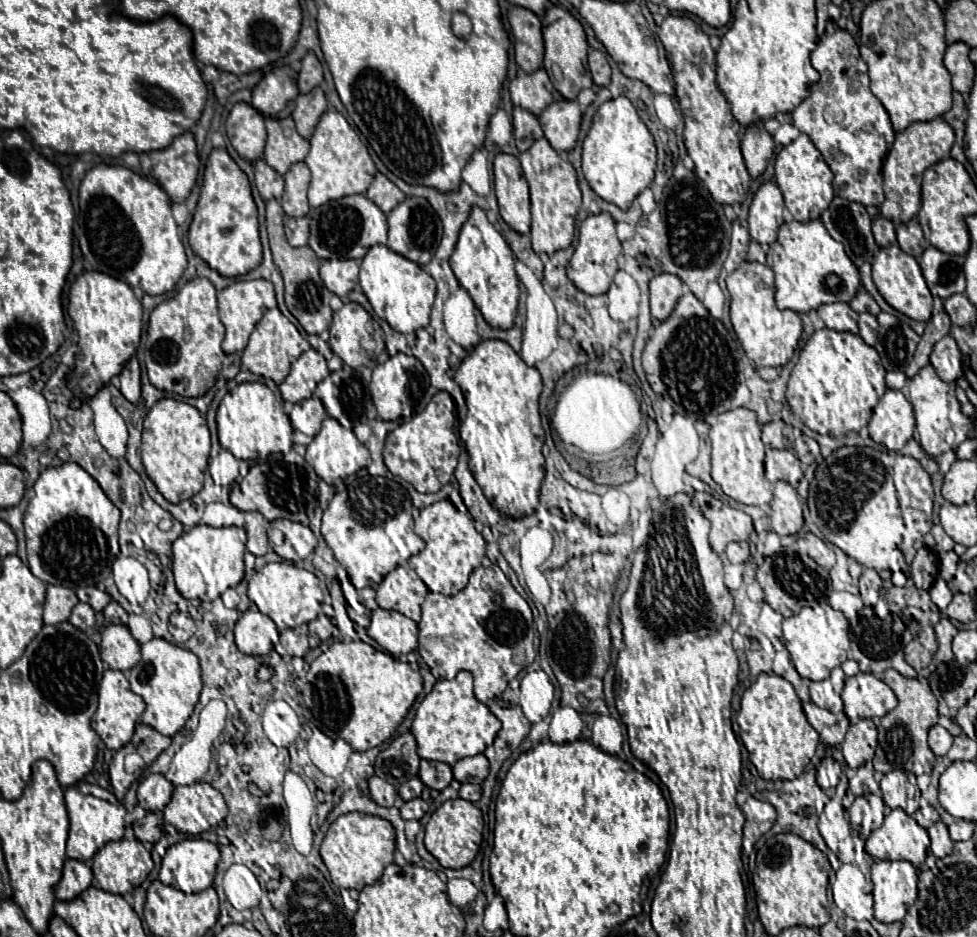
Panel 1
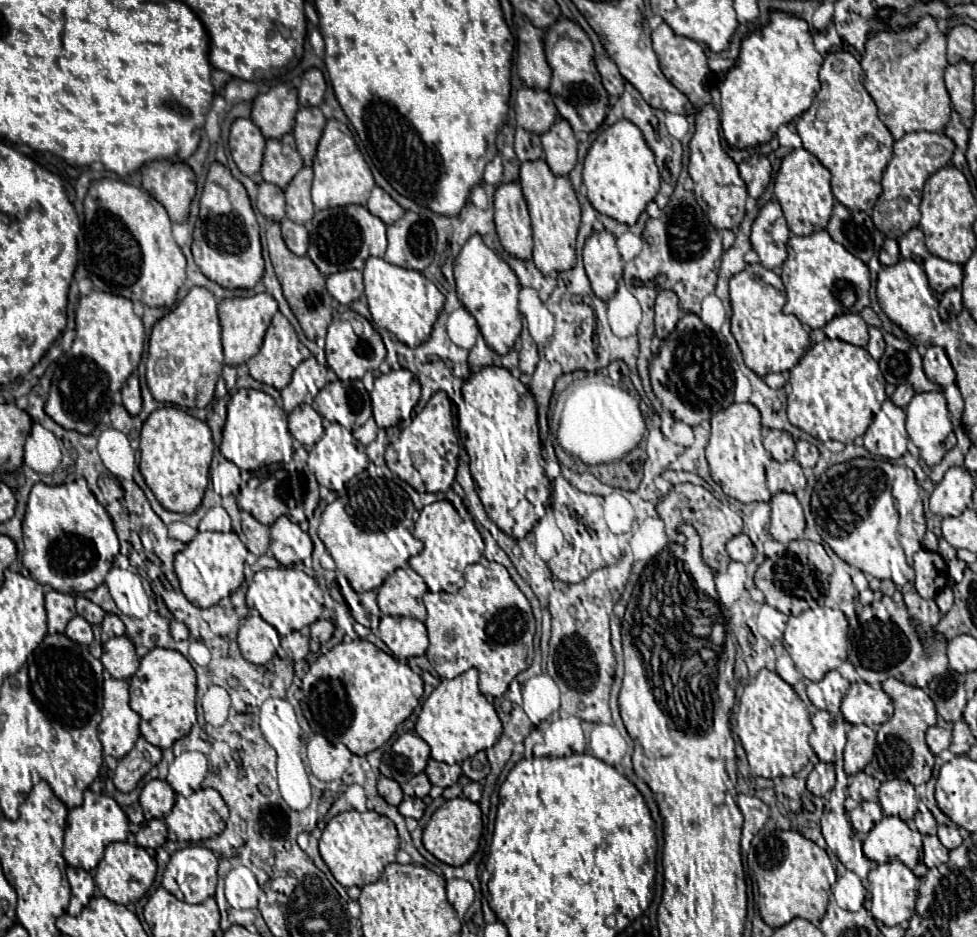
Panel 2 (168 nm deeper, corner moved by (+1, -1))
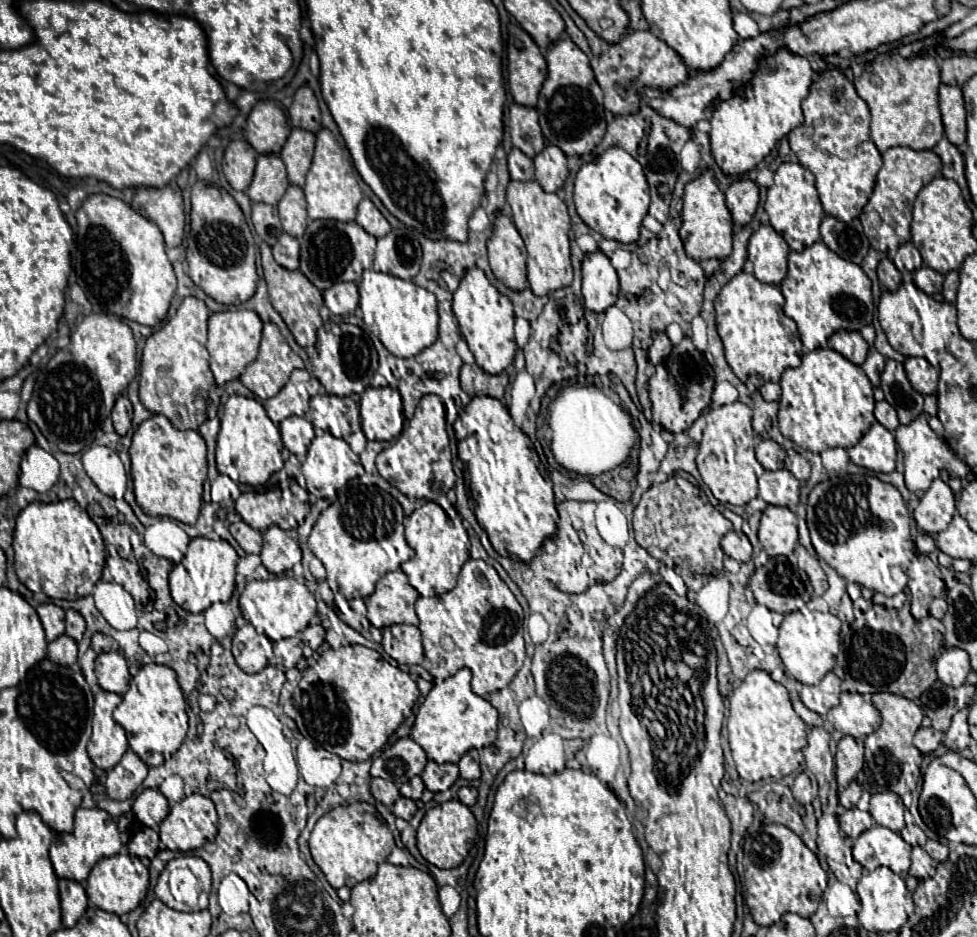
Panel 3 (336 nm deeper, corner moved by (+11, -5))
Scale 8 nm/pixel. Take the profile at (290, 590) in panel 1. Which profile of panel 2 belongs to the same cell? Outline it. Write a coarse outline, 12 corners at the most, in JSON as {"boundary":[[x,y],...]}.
{"boundary":[[303,571],[255,573],[247,605],[283,637],[317,621],[323,591]]}

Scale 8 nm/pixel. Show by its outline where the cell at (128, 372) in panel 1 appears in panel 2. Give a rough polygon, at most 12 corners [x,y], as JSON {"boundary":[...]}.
{"boundary":[[135,373],[123,385],[123,405],[131,415],[141,411],[141,391]]}

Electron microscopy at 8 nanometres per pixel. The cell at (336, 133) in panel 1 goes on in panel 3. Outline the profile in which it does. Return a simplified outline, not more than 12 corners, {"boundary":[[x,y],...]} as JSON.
{"boundary":[[329,129],[303,187],[311,219],[353,221],[363,199]]}

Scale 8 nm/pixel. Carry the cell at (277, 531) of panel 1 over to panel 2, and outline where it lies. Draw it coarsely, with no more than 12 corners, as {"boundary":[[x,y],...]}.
{"boundary":[[287,517],[271,525],[271,551],[291,567],[311,557],[309,533]]}

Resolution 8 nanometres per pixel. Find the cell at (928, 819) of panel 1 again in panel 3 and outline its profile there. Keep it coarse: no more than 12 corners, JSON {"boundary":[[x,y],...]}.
{"boundary":[[911,825],[903,831],[907,843],[923,847],[927,836],[920,827]]}

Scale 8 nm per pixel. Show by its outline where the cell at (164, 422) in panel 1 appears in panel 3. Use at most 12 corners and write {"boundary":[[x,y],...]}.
{"boundary":[[153,415],[133,433],[135,499],[195,525],[203,437]]}

